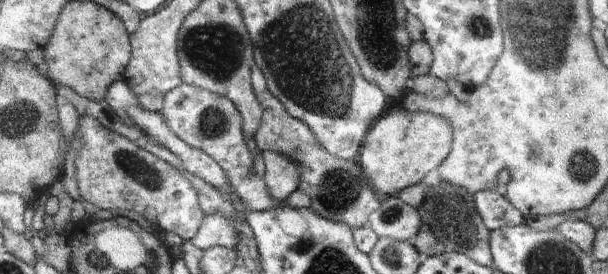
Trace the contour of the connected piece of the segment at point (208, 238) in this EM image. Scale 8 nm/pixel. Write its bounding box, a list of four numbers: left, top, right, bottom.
[189,214,238,251]

